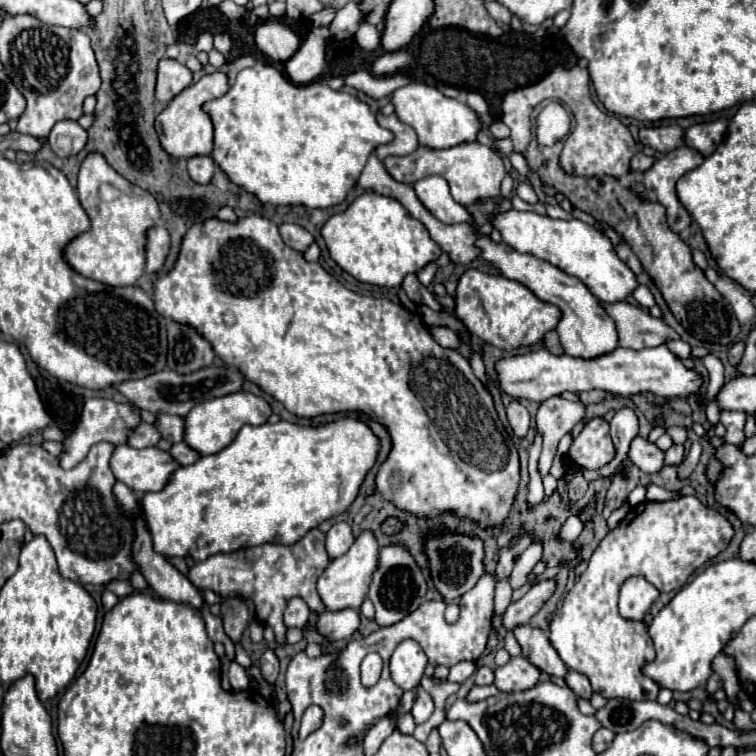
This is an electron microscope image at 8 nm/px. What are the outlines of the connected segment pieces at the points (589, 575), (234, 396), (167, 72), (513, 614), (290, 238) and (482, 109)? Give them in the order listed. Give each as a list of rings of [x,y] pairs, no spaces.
[[[680,497],[678,501],[664,503],[646,501],[632,507],[630,513],[620,521],[620,525],[602,539],[602,543],[588,561],[588,569],[580,575],[572,593],[568,593],[568,597],[564,599],[564,607],[550,621],[550,641],[558,651],[560,659],[570,669],[586,675],[592,683],[592,689],[600,693],[604,699],[618,697],[630,701],[656,701],[660,691],[658,685],[654,685],[650,677],[642,677],[642,665],[646,665],[646,661],[654,661],[654,645],[644,623],[626,621],[618,615],[616,603],[620,585],[632,575],[642,575],[652,585],[666,587],[666,593],[678,591],[698,567],[702,567],[728,547],[732,535],[734,529],[730,521],[712,507],[702,505],[696,497]]]
[[[238,391],[238,393],[228,393],[226,397],[216,397],[214,401],[206,401],[206,405],[196,405],[188,415],[186,415],[186,443],[196,449],[200,455],[212,455],[222,451],[234,437],[238,435],[238,429],[242,425],[262,425],[268,421],[272,415],[272,407],[266,399],[248,393],[248,391]]]
[[[162,59],[158,63],[158,79],[156,79],[156,99],[162,105],[168,105],[182,89],[192,83],[192,73],[186,65],[176,59]]]
[[[552,577],[532,585],[532,589],[522,599],[518,599],[516,603],[510,603],[510,607],[506,609],[506,613],[502,617],[504,627],[514,629],[518,625],[528,623],[542,609],[542,605],[552,597],[552,593],[556,591],[556,585],[558,583]]]
[[[282,223],[280,225],[280,237],[286,245],[290,245],[292,249],[296,251],[306,251],[308,245],[314,241],[314,237],[300,225],[294,225],[294,223]]]
[[[470,93],[470,95],[468,95],[468,105],[470,105],[478,115],[482,115],[482,117],[486,117],[488,111],[490,111],[486,99],[484,99],[480,93]]]

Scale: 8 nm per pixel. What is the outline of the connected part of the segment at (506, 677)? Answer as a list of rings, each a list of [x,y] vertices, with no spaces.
[[[512,657],[504,667],[498,667],[494,675],[494,685],[504,693],[512,693],[534,687],[540,679],[540,669],[534,667],[526,657]]]

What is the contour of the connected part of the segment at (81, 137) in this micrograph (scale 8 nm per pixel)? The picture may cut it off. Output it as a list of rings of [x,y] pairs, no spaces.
[[[58,121],[48,135],[48,145],[58,157],[78,155],[86,143],[88,131],[82,129],[76,121]]]

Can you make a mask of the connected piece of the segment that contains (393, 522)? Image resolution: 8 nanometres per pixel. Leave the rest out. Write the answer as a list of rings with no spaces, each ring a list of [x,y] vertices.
[[[388,517],[388,519],[384,519],[384,523],[382,523],[382,531],[386,533],[386,535],[396,535],[396,533],[400,533],[404,529],[404,523],[398,519],[398,517]]]

